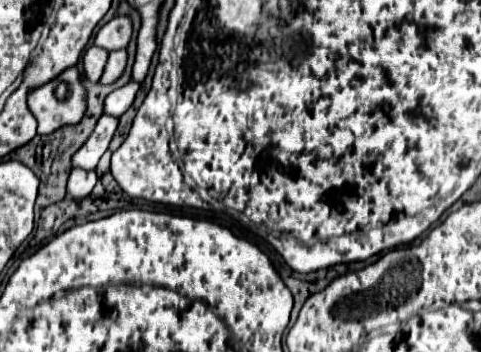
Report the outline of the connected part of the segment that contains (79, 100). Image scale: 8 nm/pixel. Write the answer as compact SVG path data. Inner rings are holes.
M77 66L67 68L63 74L59 74L59 78L55 78L55 80L47 82L45 86L37 88L35 92L31 92L29 110L33 112L33 116L39 122L39 128L37 128L39 134L53 134L55 130L59 130L63 126L79 124L83 120L83 114L87 112L87 94L85 94L85 86L81 82Z

